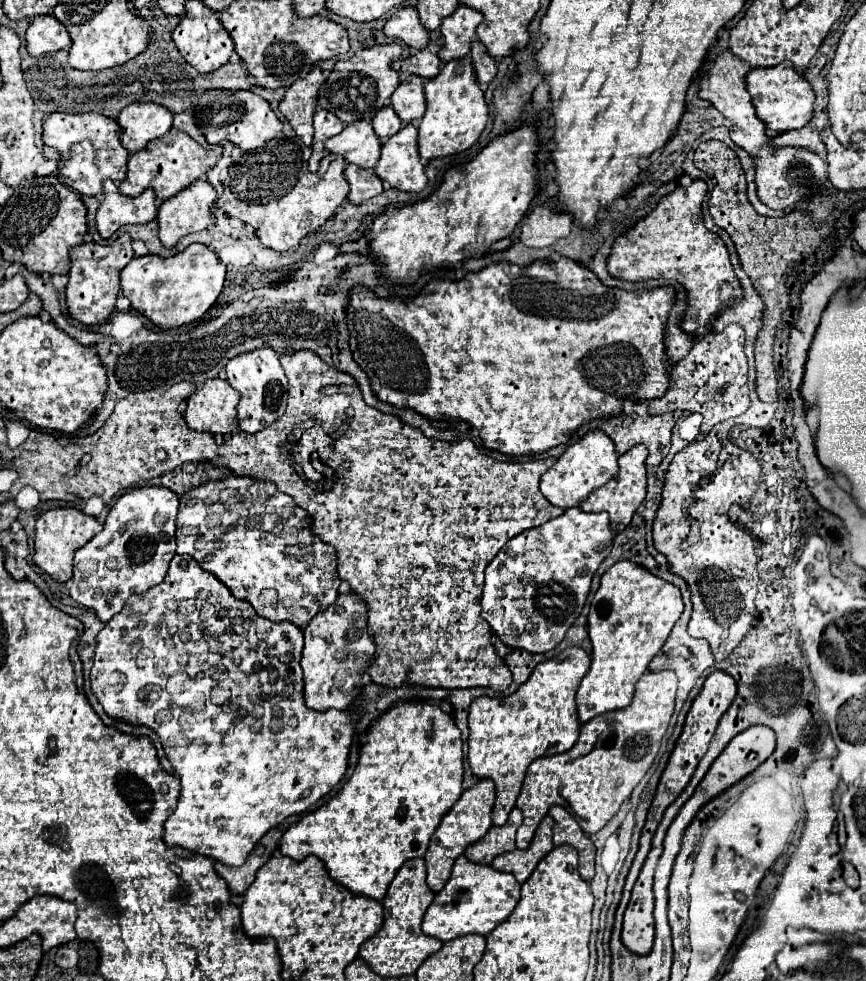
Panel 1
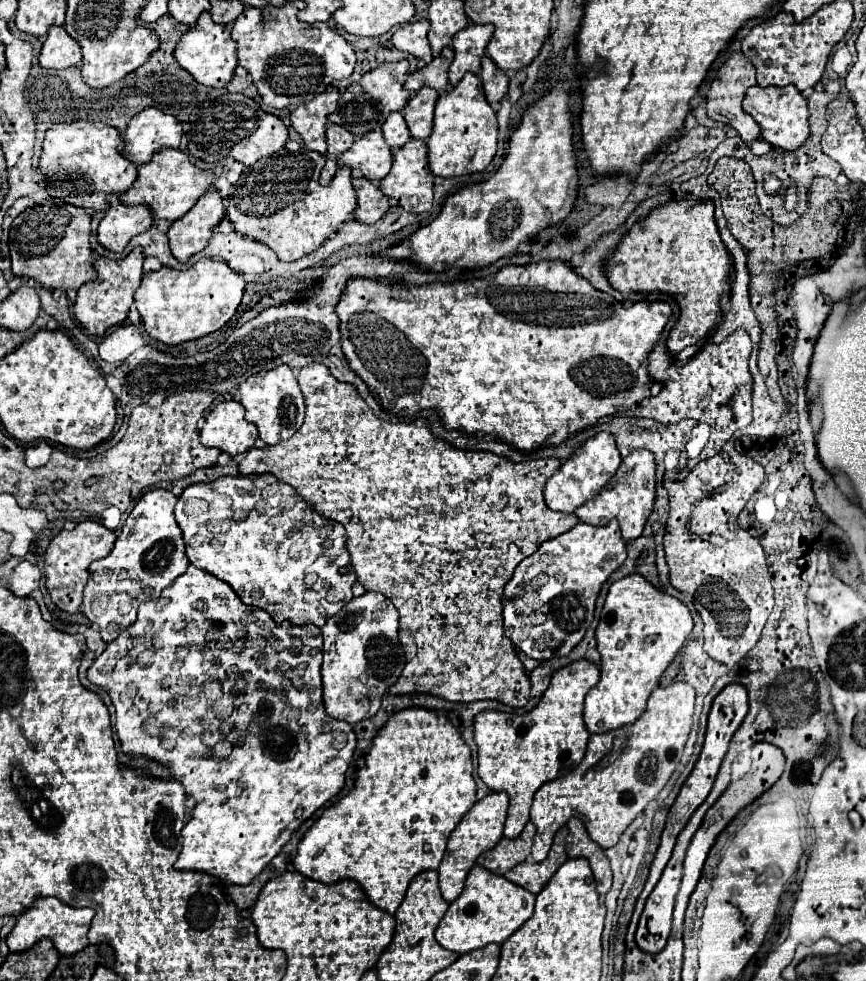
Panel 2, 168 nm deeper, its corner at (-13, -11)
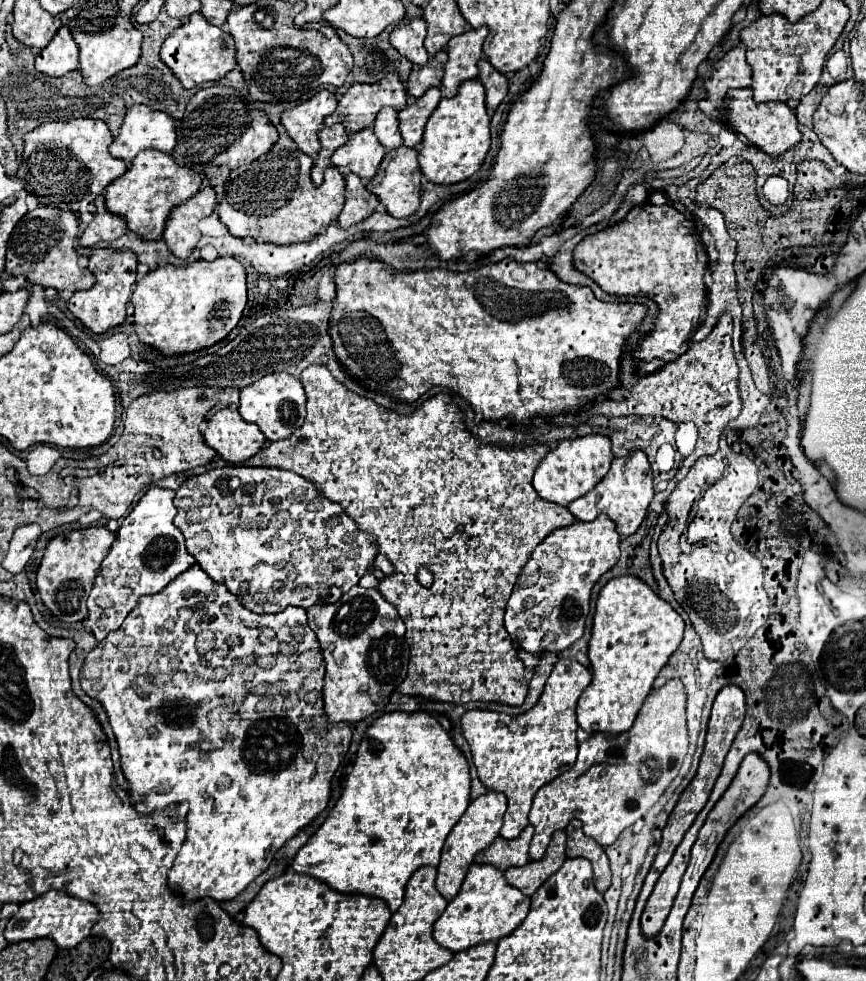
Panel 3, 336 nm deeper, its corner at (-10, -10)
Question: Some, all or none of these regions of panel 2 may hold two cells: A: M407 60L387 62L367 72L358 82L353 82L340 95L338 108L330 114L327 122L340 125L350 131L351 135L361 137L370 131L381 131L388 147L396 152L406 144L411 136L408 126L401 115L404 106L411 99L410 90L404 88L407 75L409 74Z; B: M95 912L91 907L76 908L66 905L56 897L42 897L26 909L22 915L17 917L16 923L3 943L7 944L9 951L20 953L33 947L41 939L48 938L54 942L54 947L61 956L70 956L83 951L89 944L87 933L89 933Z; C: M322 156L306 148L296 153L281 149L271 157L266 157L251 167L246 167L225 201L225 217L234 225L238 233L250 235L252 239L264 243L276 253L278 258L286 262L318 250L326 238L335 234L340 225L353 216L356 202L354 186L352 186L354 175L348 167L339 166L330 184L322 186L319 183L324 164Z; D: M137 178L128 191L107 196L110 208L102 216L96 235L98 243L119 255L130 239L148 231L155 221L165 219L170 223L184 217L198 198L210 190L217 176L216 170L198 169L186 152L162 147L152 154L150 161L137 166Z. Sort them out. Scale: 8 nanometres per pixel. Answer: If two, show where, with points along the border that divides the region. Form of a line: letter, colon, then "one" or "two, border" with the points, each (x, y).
A: two, border (400, 112), (390, 112), (383, 120), (380, 127), (381, 130)
B: one
C: one
D: two, border (119, 194), (118, 199), (124, 204), (143, 204), (149, 210), (153, 222)

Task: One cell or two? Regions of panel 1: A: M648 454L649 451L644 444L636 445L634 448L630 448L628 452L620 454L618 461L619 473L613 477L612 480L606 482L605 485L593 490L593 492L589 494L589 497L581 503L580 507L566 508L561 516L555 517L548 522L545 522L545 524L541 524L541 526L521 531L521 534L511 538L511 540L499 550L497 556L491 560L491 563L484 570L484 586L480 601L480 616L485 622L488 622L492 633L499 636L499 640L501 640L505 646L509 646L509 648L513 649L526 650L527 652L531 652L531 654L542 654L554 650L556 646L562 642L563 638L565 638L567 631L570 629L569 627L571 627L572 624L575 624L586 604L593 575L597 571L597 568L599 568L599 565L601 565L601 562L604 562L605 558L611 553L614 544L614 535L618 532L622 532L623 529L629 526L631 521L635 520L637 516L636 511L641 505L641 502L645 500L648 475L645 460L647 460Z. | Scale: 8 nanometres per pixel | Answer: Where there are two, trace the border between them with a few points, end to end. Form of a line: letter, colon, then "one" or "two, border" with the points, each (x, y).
A: two, border (580, 506), (584, 511), (594, 513), (604, 511), (608, 515), (609, 526), (615, 533)

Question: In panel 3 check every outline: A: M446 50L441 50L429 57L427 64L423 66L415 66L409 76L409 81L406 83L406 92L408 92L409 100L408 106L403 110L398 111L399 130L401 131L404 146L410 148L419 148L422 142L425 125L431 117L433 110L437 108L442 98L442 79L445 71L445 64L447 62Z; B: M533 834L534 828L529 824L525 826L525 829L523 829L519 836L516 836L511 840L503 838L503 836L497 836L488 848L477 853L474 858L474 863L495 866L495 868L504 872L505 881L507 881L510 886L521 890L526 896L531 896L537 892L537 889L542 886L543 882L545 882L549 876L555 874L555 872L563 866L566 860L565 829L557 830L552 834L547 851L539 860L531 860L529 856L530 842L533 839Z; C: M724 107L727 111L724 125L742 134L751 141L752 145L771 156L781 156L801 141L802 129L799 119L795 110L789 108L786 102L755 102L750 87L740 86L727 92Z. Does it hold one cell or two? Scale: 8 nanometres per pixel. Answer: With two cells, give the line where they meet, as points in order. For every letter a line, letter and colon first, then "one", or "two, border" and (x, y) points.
A: two, border (440, 88), (432, 86), (419, 97), (411, 99)
B: two, border (531, 860), (522, 866), (511, 866), (504, 872)
C: one

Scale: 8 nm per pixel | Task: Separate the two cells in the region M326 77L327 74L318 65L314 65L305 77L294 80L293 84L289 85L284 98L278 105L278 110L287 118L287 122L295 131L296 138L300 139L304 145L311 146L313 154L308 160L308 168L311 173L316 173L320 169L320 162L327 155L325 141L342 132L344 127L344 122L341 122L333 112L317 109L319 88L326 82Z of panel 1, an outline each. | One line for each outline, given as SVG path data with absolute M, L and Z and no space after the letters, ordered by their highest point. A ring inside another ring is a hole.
M314 65L305 77L289 85L278 105L278 110L295 131L296 138L306 146L310 146L314 138L313 115L318 107L319 88L326 82L326 77L327 74Z
M317 109L313 115L314 138L310 144L311 158L309 158L308 168L311 173L316 173L320 169L321 160L327 155L325 141L342 132L344 122L337 118L333 112Z

